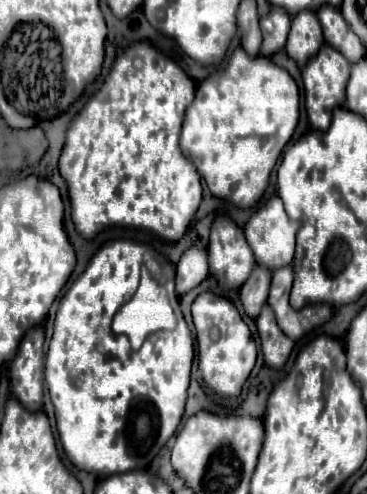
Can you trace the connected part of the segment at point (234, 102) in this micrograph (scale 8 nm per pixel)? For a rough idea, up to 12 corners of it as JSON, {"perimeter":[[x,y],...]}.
{"perimeter":[[236,48],[198,84],[182,154],[216,198],[252,208],[300,94]]}

